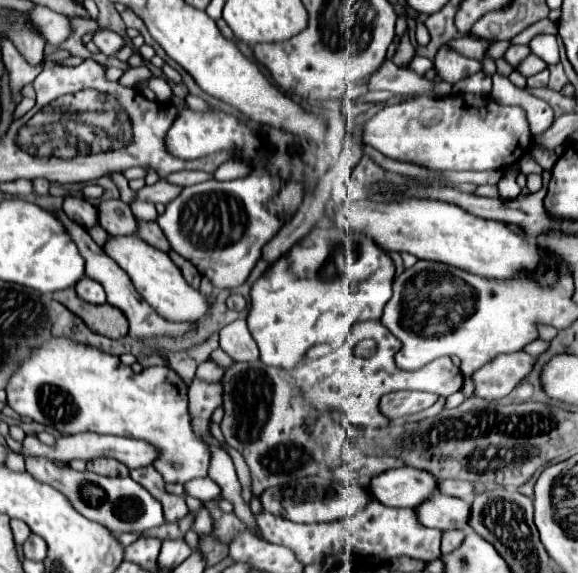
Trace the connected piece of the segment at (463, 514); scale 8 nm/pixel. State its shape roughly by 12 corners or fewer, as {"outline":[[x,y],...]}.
{"outline":[[436,493],[416,513],[424,527],[470,529],[472,505]]}

